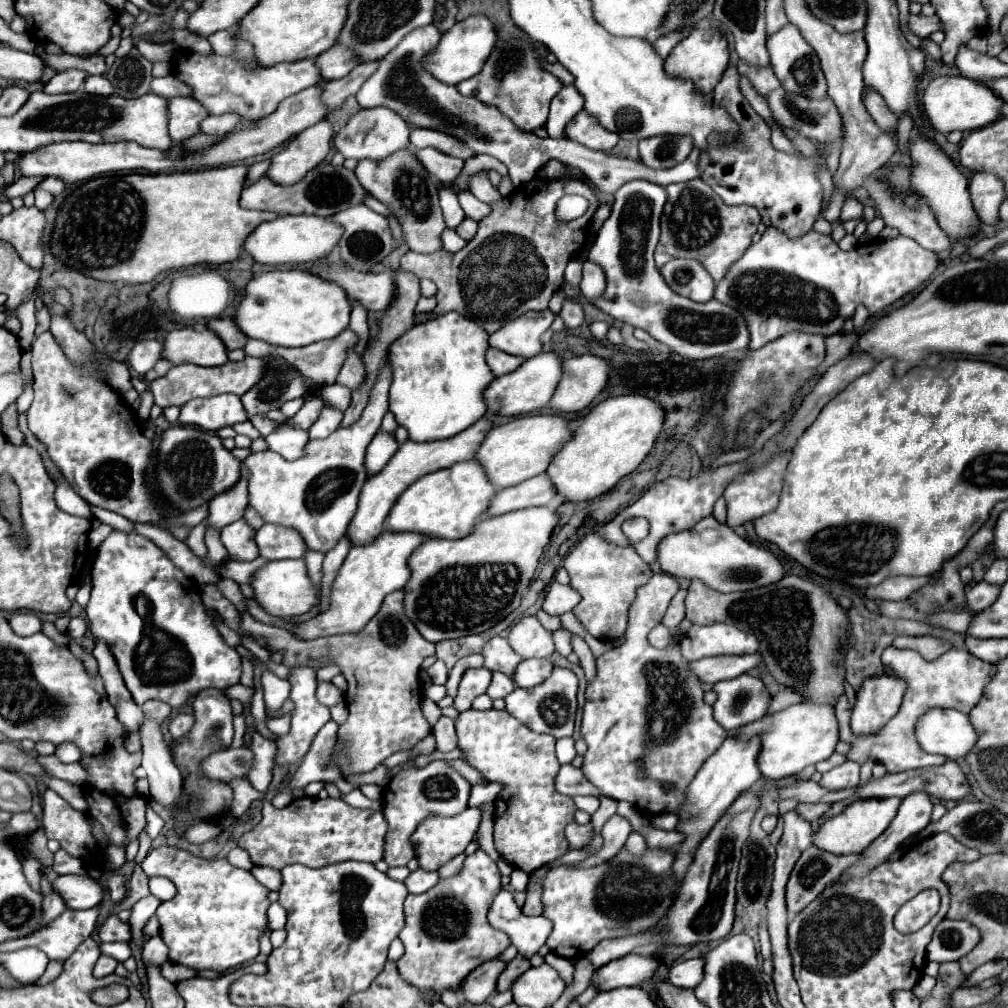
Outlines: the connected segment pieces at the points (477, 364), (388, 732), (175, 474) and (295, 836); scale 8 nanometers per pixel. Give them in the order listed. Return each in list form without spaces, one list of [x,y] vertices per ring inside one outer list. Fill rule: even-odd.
[[[446,313],[434,321],[412,327],[408,333],[398,337],[390,347],[390,363],[394,369],[394,379],[390,387],[390,411],[394,413],[398,425],[402,425],[412,441],[438,441],[454,437],[456,433],[474,425],[486,415],[484,389],[494,381],[494,373],[486,365],[486,351],[490,349],[488,333],[460,313]]]
[[[404,591],[390,593],[384,599],[380,611],[358,633],[318,637],[306,641],[298,639],[286,629],[264,625],[248,613],[242,613],[242,629],[250,637],[264,635],[268,639],[268,647],[274,651],[284,649],[284,665],[288,667],[306,665],[308,661],[320,657],[332,657],[330,663],[336,663],[342,669],[348,681],[346,707],[350,711],[348,719],[338,729],[338,739],[344,743],[344,749],[338,759],[344,779],[348,779],[350,775],[372,771],[392,753],[412,749],[418,741],[430,735],[432,727],[420,711],[418,673],[422,661],[434,655],[434,643],[420,637],[418,629],[406,617]]]
[[[174,425],[162,433],[158,451],[158,485],[162,495],[182,513],[210,501],[240,479],[242,463],[222,447],[218,435],[196,427]]]
[[[302,797],[294,799],[284,809],[274,809],[264,801],[262,821],[238,839],[238,847],[250,853],[254,865],[284,869],[286,865],[300,863],[306,867],[324,867],[340,861],[368,861],[376,863],[384,853],[386,819],[378,811],[354,809],[346,801]]]

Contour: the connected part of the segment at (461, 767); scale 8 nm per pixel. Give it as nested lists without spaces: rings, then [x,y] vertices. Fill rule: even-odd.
[[[450,761],[450,765],[452,765],[452,767],[456,767],[456,769],[458,769],[458,771],[460,771],[460,773],[462,773],[462,775],[472,783],[472,785],[488,783],[488,781],[486,781],[486,779],[484,779],[476,769],[472,769],[466,761]]]

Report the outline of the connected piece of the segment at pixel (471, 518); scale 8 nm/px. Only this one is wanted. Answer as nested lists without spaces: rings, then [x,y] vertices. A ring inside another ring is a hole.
[[[472,459],[466,463],[456,463],[452,467],[428,473],[420,477],[414,485],[410,485],[392,507],[386,519],[386,529],[414,531],[424,533],[426,537],[444,537],[444,539],[466,537],[488,511],[496,491],[498,489],[486,477],[486,471],[480,461]]]

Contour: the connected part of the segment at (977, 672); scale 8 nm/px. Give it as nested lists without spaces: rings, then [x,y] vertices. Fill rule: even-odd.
[[[952,649],[944,653],[944,657],[938,657],[936,661],[924,661],[916,651],[884,651],[882,653],[882,665],[884,671],[890,675],[896,675],[906,681],[906,693],[902,699],[902,705],[898,713],[880,729],[880,733],[874,733],[874,737],[856,737],[850,729],[851,706],[848,698],[842,695],[840,703],[834,707],[838,723],[840,723],[840,741],[846,741],[850,745],[850,751],[846,753],[846,759],[864,765],[866,761],[874,761],[886,767],[888,773],[902,773],[922,767],[936,767],[944,765],[948,759],[942,755],[924,753],[920,745],[916,745],[914,725],[924,709],[940,707],[940,709],[958,709],[962,713],[968,713],[976,701],[980,701],[986,685],[996,673],[996,665],[990,665],[978,657],[972,657],[966,649]]]

